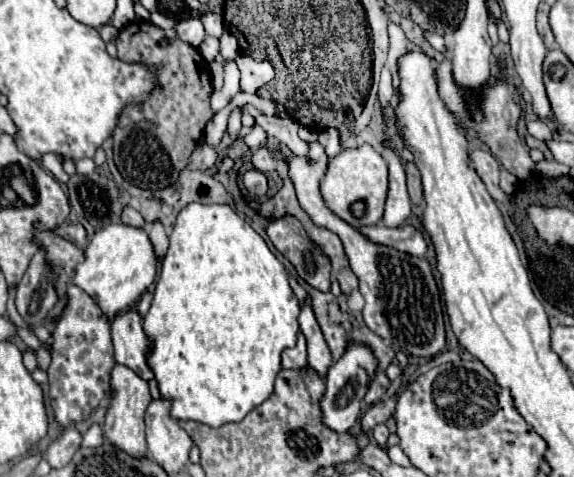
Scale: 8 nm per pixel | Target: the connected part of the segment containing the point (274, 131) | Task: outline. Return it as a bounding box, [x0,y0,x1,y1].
[247,106,309,156]

